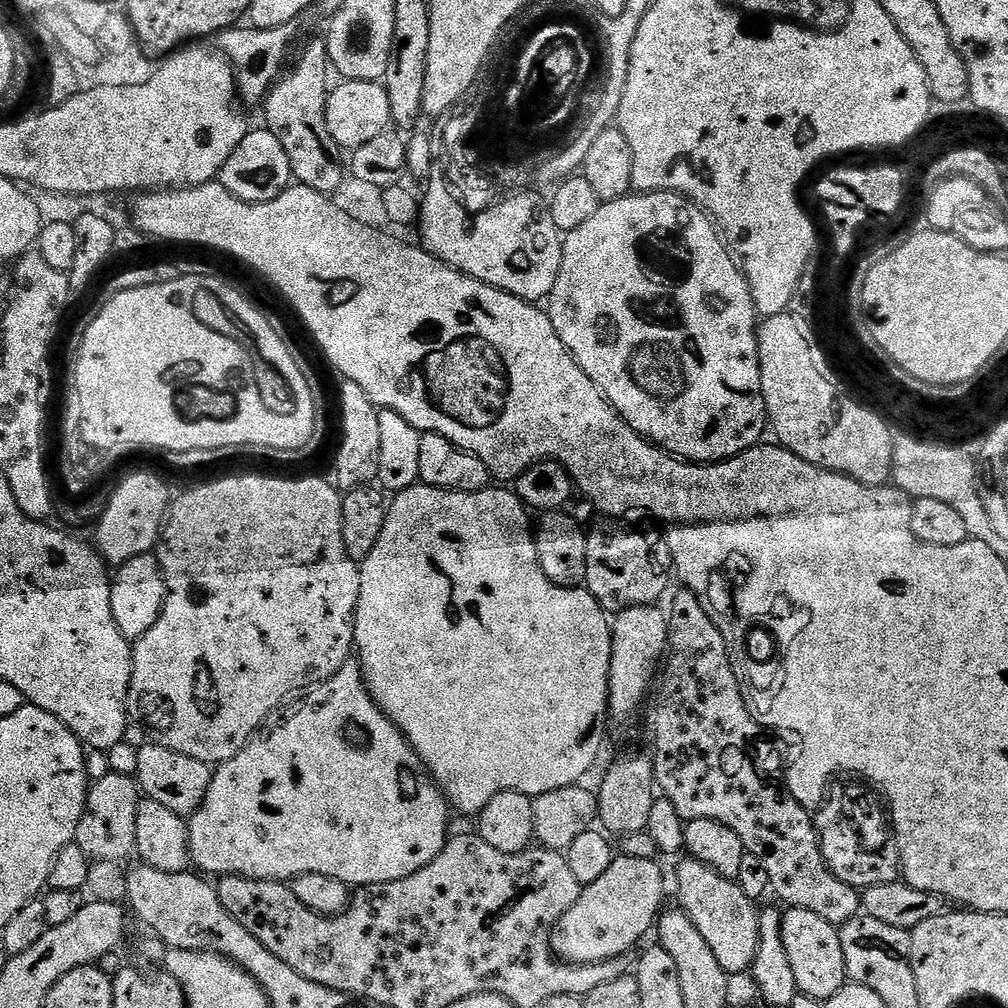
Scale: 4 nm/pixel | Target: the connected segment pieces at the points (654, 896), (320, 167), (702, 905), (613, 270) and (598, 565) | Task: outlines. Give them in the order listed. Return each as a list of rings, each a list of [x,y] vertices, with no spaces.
[[[623,854],[613,859],[610,870],[598,878],[598,882],[583,885],[578,902],[562,914],[562,918],[552,931],[552,950],[561,961],[570,964],[603,964],[606,960],[615,960],[618,956],[628,956],[631,948],[647,934],[653,931],[662,911],[660,903],[664,900],[664,872],[656,860],[630,858]]]
[[[323,39],[312,40],[300,52],[300,57],[281,75],[280,79],[272,85],[267,100],[262,105],[264,111],[263,123],[282,142],[282,150],[286,150],[286,158],[290,158],[290,170],[296,184],[305,184],[316,192],[336,194],[336,191],[346,180],[346,168],[340,165],[342,149],[336,145],[334,138],[330,138],[330,126],[326,126],[326,102],[330,91],[328,84],[328,72],[330,76],[330,61],[328,58],[328,46]]]
[[[691,858],[679,861],[680,869],[676,872],[676,884],[680,887],[679,907],[698,926],[698,934],[706,938],[706,946],[714,950],[718,966],[736,978],[739,972],[747,973],[758,954],[760,937],[760,912],[757,905],[736,885],[735,880],[727,880],[708,864]]]
[[[641,192],[639,194],[629,194],[617,200],[603,201],[600,209],[587,222],[582,222],[582,226],[578,226],[578,230],[569,232],[563,237],[563,242],[562,262],[558,270],[558,278],[554,282],[554,290],[546,298],[546,311],[550,322],[554,322],[554,330],[558,330],[558,338],[562,338],[562,342],[570,349],[573,358],[578,362],[578,366],[582,366],[582,370],[586,370],[586,374],[600,387],[601,394],[616,407],[616,412],[619,416],[639,436],[644,437],[645,440],[651,440],[656,447],[664,449],[665,452],[671,452],[673,456],[693,464],[714,464],[722,460],[731,460],[732,457],[742,454],[748,448],[757,447],[765,439],[764,428],[766,432],[766,429],[769,427],[766,398],[762,394],[762,370],[758,362],[758,338],[756,337],[758,331],[758,313],[754,306],[754,298],[750,294],[748,280],[744,277],[743,267],[738,263],[737,257],[730,251],[729,245],[722,239],[721,233],[718,231],[717,225],[714,223],[712,217],[703,208],[699,208],[693,200],[688,199],[687,196],[680,196],[677,192]]]
[[[608,518],[603,521],[605,524],[600,524],[597,526],[593,532],[589,531],[587,533],[588,541],[586,542],[586,578],[583,582],[583,587],[586,589],[587,595],[593,596],[595,600],[603,606],[605,612],[609,614],[619,614],[625,612],[628,608],[633,608],[634,606],[646,606],[647,604],[655,605],[656,600],[660,600],[664,596],[664,591],[668,588],[668,572],[670,576],[670,569],[672,568],[672,555],[668,549],[667,543],[663,539],[651,540],[644,532],[639,532],[636,528],[627,528],[626,525],[620,524],[624,522],[617,522],[615,519]]]

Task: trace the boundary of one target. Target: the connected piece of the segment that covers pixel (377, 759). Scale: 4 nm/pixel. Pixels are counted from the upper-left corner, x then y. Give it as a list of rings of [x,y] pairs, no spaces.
[[[359,663],[343,664],[330,679],[317,684],[304,698],[300,708],[294,709],[285,720],[280,720],[277,724],[269,723],[261,727],[241,752],[234,754],[234,758],[230,758],[213,771],[210,790],[202,806],[190,818],[188,826],[188,845],[192,851],[192,864],[201,873],[213,876],[212,878],[249,876],[259,880],[291,882],[294,877],[302,874],[322,874],[326,878],[334,878],[339,884],[349,886],[398,882],[398,878],[406,878],[422,870],[422,866],[432,862],[450,839],[450,831],[448,832],[450,805],[444,799],[444,793],[440,791],[435,780],[429,776],[427,768],[410,746],[410,742],[374,702],[367,686],[364,685],[364,675]]]

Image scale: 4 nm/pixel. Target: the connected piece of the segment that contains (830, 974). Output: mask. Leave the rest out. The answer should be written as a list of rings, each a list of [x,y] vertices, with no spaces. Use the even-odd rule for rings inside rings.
[[[785,907],[782,912],[782,942],[786,945],[786,955],[790,957],[798,992],[805,992],[810,994],[810,998],[823,1002],[844,988],[848,971],[846,958],[842,958],[839,927],[811,910]]]

